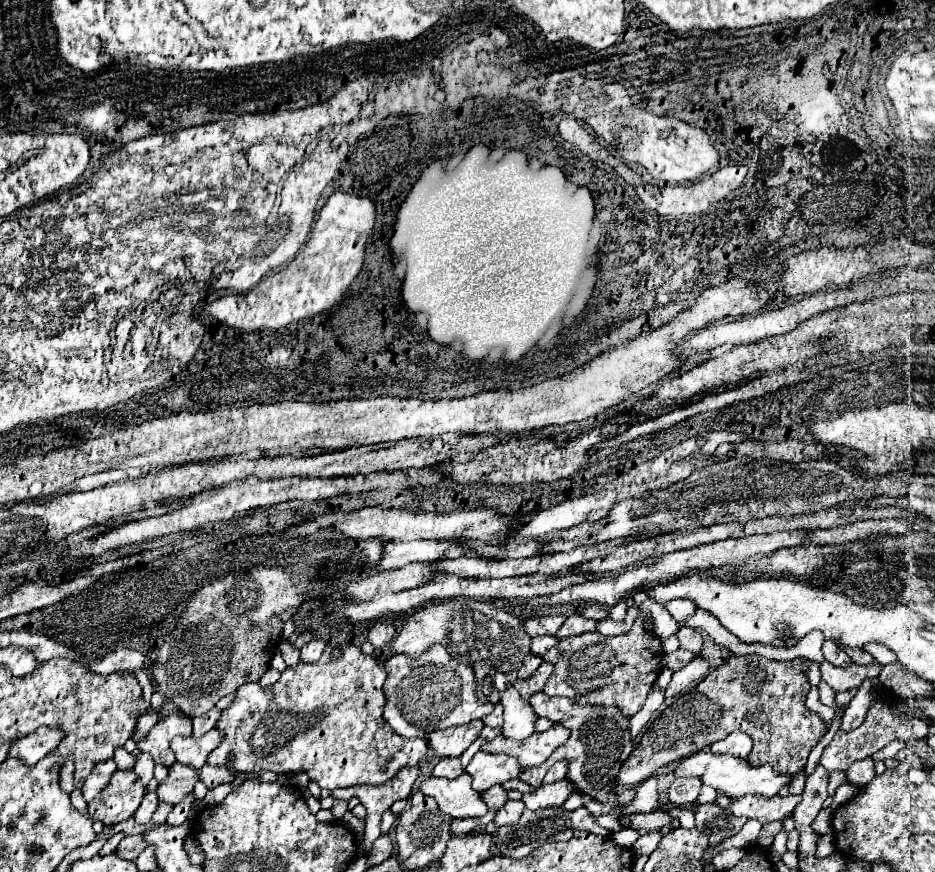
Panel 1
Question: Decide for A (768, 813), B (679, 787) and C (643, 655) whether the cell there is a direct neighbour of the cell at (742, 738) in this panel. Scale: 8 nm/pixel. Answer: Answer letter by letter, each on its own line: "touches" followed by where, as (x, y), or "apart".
A: apart
B: apart
C: apart

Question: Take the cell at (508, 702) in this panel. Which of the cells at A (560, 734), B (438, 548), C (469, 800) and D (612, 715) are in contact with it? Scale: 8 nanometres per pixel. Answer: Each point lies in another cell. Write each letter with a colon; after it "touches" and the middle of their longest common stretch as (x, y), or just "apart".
A: touches (517, 740)
B: apart
C: apart
D: touches (532, 708)

